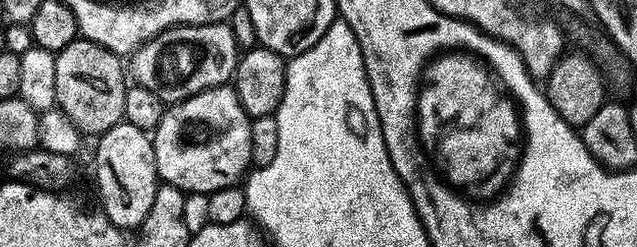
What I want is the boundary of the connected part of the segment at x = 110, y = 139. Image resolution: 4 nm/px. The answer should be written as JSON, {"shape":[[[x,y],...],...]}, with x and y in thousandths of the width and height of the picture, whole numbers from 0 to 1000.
{"shape":[[[199,494],[181,502],[149,571],[151,761],[157,773],[162,870],[190,931],[218,927],[220,903],[235,866],[242,785],[254,733],[245,696],[245,628],[239,551]]]}

